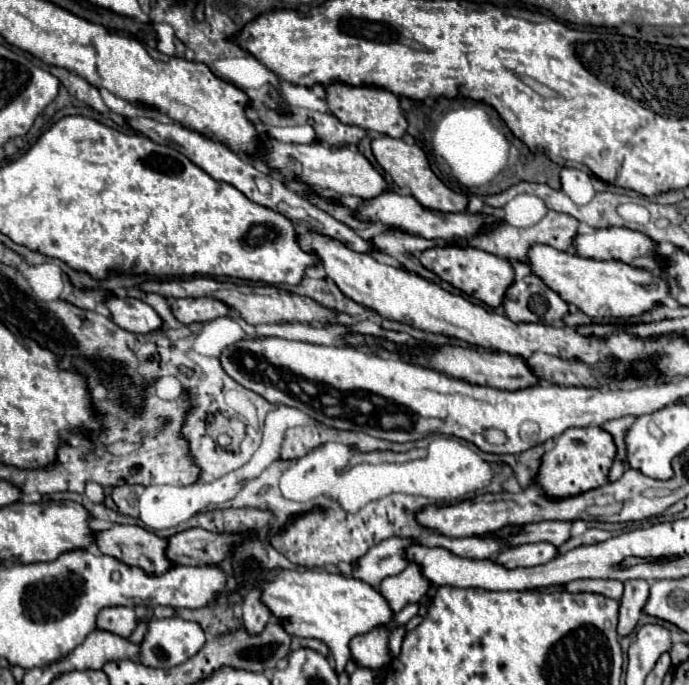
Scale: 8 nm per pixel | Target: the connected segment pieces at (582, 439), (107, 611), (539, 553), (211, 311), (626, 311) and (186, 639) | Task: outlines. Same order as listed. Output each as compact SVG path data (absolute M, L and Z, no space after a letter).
M599 426L569 428L561 436L551 440L551 446L541 456L539 470L533 482L535 486L541 486L541 490L545 490L547 498L573 498L573 494L583 494L607 484L607 474L613 460L615 444L605 430L601 430Z
M129 606L103 608L97 614L97 628L107 630L107 632L117 634L117 636L123 636L123 638L129 638L133 634L133 630L137 628L135 610Z
M537 542L537 544L525 544L507 548L497 556L497 562L505 568L517 568L517 566L539 566L545 562L551 562L557 558L557 548L551 542Z
M181 298L175 300L171 310L175 318L183 324L211 322L215 318L229 314L229 306L225 306L221 300L215 298Z
M535 244L527 250L527 264L545 286L557 290L567 304L575 304L589 318L617 318L627 320L639 316L659 304L669 294L667 282L661 276L645 272L641 268L627 266L617 260L591 260L575 254L565 254L551 246Z
M181 618L151 620L141 642L139 662L153 668L171 668L201 650L205 632L197 622Z

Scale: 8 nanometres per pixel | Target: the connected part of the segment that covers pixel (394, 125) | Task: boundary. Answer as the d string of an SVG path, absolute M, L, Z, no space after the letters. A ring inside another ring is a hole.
M331 84L327 86L327 104L331 112L343 122L353 124L365 130L375 130L379 134L387 134L391 138L403 138L407 132L407 120L401 110L401 102L395 94L383 90L383 88L369 88L369 86L347 86L347 84Z

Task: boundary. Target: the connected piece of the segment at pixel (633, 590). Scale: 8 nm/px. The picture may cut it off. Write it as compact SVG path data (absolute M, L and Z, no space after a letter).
M627 580L625 594L619 606L619 636L629 636L641 618L641 610L649 598L649 584L645 580Z

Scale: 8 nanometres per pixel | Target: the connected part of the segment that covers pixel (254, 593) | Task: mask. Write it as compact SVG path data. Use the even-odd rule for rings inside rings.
M249 588L243 598L243 626L245 626L245 630L249 630L249 634L259 634L271 618L273 618L271 610L261 600L261 590Z

